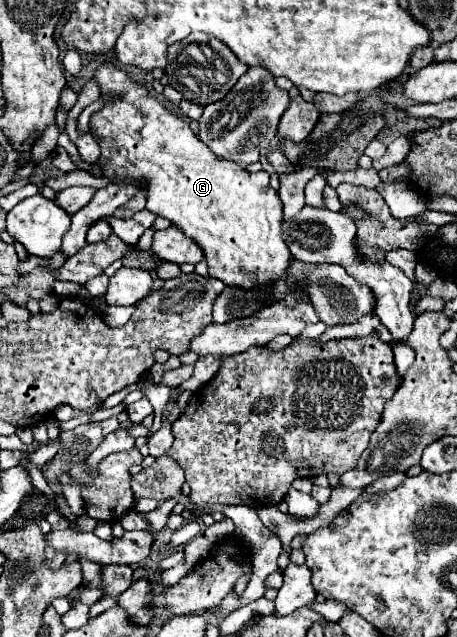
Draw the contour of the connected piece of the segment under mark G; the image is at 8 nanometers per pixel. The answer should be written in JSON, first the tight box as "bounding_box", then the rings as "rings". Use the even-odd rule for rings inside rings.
{"bounding_box":[90,60,290,288],"rings":[[[104,60],[94,72],[94,80],[100,86],[100,96],[106,98],[104,106],[90,118],[90,134],[100,146],[98,166],[102,176],[116,184],[140,184],[148,198],[146,208],[156,216],[168,218],[192,238],[204,250],[210,276],[222,280],[226,286],[256,288],[266,286],[272,278],[284,276],[290,262],[290,250],[282,240],[282,202],[270,186],[270,174],[264,170],[252,174],[234,162],[216,158],[190,130],[186,120],[170,112],[140,82],[136,82],[128,70],[120,68],[116,60]]]}

